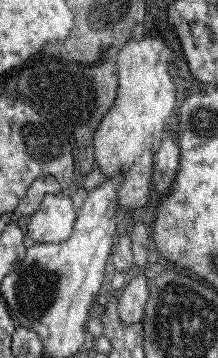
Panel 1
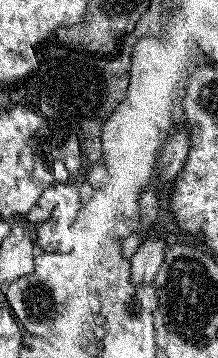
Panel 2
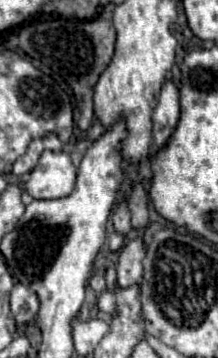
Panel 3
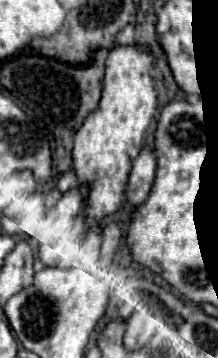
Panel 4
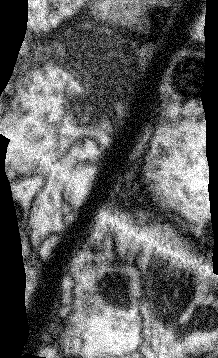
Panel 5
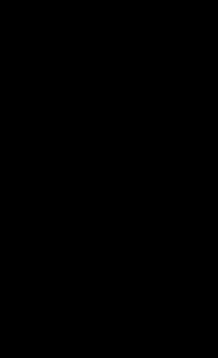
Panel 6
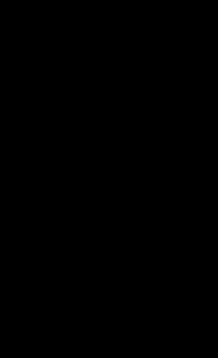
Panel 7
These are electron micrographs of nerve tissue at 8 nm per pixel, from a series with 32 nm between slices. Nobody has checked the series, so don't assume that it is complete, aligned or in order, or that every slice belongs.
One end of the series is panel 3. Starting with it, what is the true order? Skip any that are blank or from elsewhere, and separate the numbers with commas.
3, 1, 4, 2, 5

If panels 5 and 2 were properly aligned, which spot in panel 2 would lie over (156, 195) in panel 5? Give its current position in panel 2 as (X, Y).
(190, 217)

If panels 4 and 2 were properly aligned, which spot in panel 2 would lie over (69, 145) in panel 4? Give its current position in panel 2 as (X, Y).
(98, 135)

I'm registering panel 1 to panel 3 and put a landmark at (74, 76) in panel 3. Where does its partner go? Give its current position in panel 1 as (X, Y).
(75, 119)

